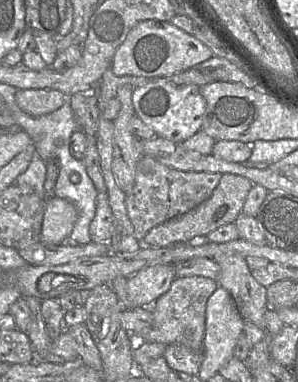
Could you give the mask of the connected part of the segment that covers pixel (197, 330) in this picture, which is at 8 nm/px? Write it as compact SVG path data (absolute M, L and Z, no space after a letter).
M176 277L169 290L155 301L151 312L153 321L146 335L132 336L132 349L136 341L148 341L170 344L181 344L193 351L203 351L205 334L206 303L218 287L217 281L202 277Z

